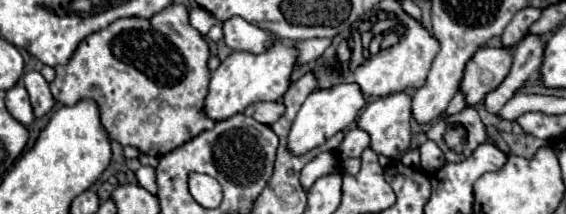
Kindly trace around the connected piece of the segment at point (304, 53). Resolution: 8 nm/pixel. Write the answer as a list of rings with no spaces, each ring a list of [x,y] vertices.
[[[312,38],[312,40],[302,40],[296,42],[294,46],[298,48],[298,64],[306,64],[310,60],[316,60],[324,54],[324,50],[332,44],[332,38]]]

